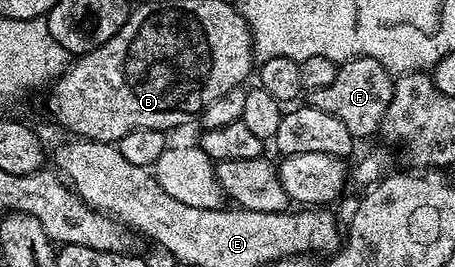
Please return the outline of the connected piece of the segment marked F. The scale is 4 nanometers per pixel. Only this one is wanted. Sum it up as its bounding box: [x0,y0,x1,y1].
[310,57,395,137]

